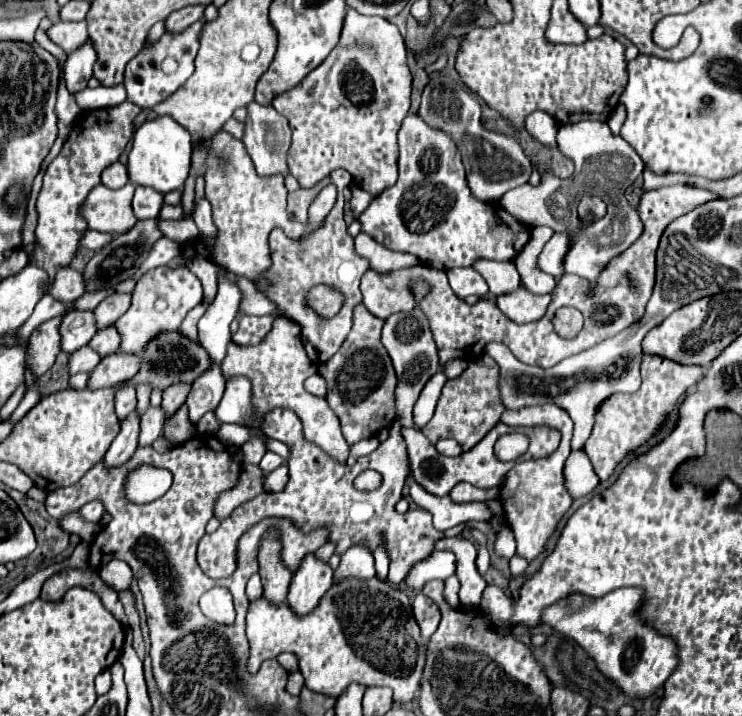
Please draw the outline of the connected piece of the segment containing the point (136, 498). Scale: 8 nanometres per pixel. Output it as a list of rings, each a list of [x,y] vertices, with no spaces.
[[[139,467],[127,477],[125,495],[133,503],[151,503],[167,493],[171,487],[171,473],[167,469]]]

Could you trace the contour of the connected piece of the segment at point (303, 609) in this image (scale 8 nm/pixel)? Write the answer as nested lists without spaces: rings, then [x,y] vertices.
[[[309,553],[301,561],[299,571],[293,573],[287,603],[295,613],[307,615],[317,607],[319,599],[331,585],[333,585],[333,569],[329,567],[329,563],[317,559],[315,553]]]

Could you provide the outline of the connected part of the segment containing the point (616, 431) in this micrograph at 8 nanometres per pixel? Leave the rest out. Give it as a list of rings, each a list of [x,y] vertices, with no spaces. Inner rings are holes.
[[[644,354],[641,361],[641,378],[642,383],[639,387],[639,391],[627,395],[627,393],[615,393],[611,395],[607,401],[603,401],[603,405],[600,405],[597,413],[595,414],[595,423],[591,432],[591,437],[587,439],[583,451],[587,453],[597,477],[601,481],[607,481],[615,467],[631,453],[635,453],[639,447],[643,447],[645,443],[649,443],[649,439],[653,439],[667,423],[669,419],[669,413],[679,409],[679,403],[681,403],[681,397],[687,393],[689,387],[697,385],[701,379],[703,379],[703,367],[699,365],[679,365],[675,361],[669,361],[669,359],[663,359],[657,355]]]

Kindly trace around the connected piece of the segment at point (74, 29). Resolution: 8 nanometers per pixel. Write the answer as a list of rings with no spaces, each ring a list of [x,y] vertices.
[[[59,21],[47,31],[47,35],[49,35],[49,39],[53,43],[63,47],[65,53],[73,53],[75,49],[79,49],[89,39],[85,21],[77,21],[77,23],[67,23],[67,21],[63,23],[63,21]]]

